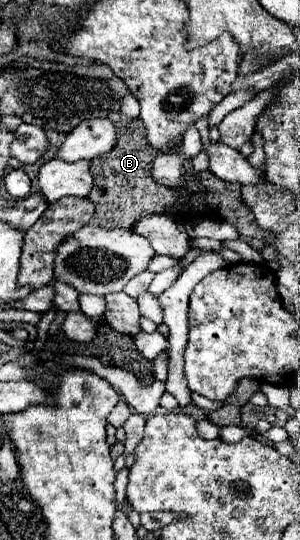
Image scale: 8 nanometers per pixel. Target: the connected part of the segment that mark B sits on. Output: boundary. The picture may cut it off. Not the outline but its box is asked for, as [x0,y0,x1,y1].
[89,116,265,238]

